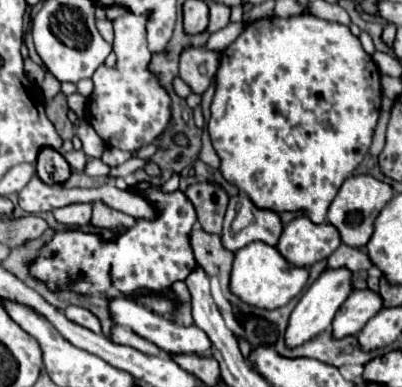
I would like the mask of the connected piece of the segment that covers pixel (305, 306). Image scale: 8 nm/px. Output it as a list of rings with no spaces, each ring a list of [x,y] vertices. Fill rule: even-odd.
[[[327,269],[321,273],[321,277],[303,293],[303,297],[299,299],[299,303],[295,305],[291,317],[289,317],[289,325],[285,331],[285,345],[289,349],[299,347],[307,341],[311,341],[313,337],[317,337],[321,331],[331,327],[333,315],[337,313],[337,309],[343,305],[343,301],[349,297],[351,293],[351,271],[347,269]]]

